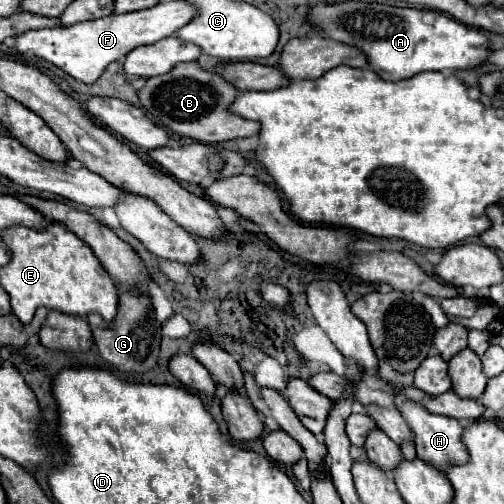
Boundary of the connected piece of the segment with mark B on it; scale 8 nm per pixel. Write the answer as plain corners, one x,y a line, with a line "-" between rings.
193,63
175,65
169,73
147,79
145,87
139,89
137,95
145,111
155,121
181,137
191,137
201,143
221,143
237,137
251,137
259,131
259,123
247,121
227,111
229,103
237,97
237,89
223,81
223,77
203,71

